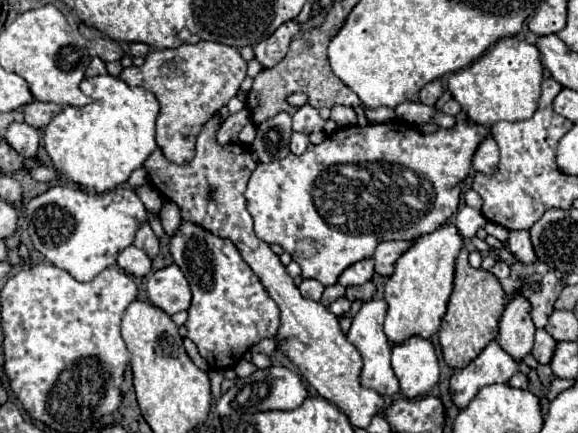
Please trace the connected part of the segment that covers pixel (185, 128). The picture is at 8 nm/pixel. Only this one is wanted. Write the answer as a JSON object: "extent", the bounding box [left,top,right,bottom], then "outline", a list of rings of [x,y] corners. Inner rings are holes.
{"extent":[119,40,247,164],"outline":[[[203,40],[197,44],[181,44],[173,50],[153,50],[147,54],[143,66],[125,68],[119,74],[129,86],[143,86],[159,100],[157,144],[175,164],[183,164],[195,156],[195,138],[203,124],[237,94],[245,76],[247,62],[235,48]]]}

